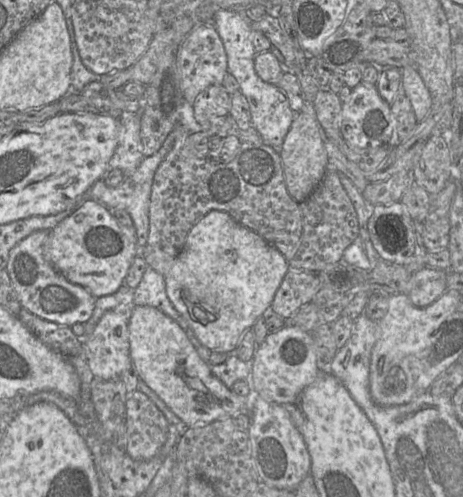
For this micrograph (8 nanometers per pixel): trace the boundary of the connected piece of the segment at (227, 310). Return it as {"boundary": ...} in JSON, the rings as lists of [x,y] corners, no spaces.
{"boundary":[[[212,210],[202,217],[189,231],[184,247],[175,259],[171,269],[164,276],[167,297],[179,312],[179,314],[186,320],[194,335],[199,342],[208,348],[211,352],[231,353],[234,351],[242,338],[243,334],[251,329],[259,317],[262,317],[266,309],[271,308],[271,303],[279,288],[284,276],[289,269],[289,263],[282,253],[272,244],[264,240],[257,233],[248,228],[238,224],[229,214],[219,210]]]}

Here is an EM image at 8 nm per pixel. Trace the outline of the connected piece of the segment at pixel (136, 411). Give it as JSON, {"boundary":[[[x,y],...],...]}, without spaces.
{"boundary":[[[140,391],[128,394],[125,403],[126,453],[134,460],[149,460],[159,454],[168,437],[169,423],[148,396]]]}

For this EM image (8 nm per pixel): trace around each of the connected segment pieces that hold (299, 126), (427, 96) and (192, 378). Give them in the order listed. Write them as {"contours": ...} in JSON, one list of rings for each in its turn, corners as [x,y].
{"contours":[[[[304,102],[301,110],[295,114],[280,151],[287,191],[299,204],[310,196],[328,170],[323,136],[324,133],[317,122],[313,104]]],[[[414,65],[401,69],[401,89],[409,98],[417,122],[421,122],[430,112],[432,96]]],[[[136,305],[128,322],[130,357],[139,378],[188,427],[204,426],[220,419],[250,414],[250,398],[238,396],[227,388],[200,358],[182,328],[159,309]]]]}

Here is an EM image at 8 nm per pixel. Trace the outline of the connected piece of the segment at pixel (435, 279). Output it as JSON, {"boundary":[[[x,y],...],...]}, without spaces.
{"boundary":[[[423,267],[408,282],[408,298],[417,308],[425,308],[447,291],[447,272]]]}

